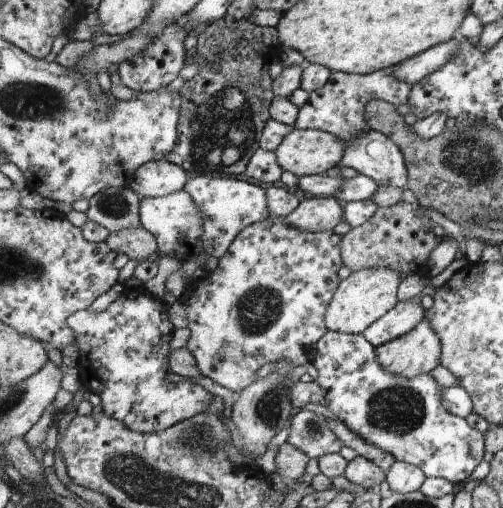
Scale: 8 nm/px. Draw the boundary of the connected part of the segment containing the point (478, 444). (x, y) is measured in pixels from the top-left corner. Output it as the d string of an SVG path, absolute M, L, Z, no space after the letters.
M329 330L316 343L313 365L327 395L328 408L361 439L425 471L427 478L445 478L463 485L484 460L486 434L471 427L443 403L443 389L431 373L409 379L393 375L379 363L376 347L365 334L342 334Z

